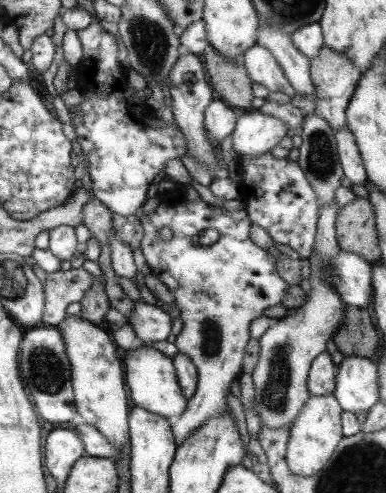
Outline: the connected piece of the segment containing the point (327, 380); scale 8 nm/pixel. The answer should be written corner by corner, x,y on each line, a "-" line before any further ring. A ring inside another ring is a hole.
329,351
319,354
310,367
309,388
311,396
333,394
337,386
338,366
331,360

